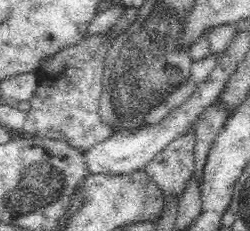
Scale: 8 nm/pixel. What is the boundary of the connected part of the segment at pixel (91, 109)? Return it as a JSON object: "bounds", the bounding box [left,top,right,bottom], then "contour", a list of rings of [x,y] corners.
{"bounds":[21,31,116,151],"contour":[[[106,31],[100,35],[86,36],[82,41],[70,47],[62,48],[53,55],[45,58],[41,63],[42,67],[37,69],[38,87],[34,93],[34,98],[30,99],[30,111],[26,112],[21,135],[47,137],[49,130],[58,130],[66,136],[68,144],[81,151],[90,149],[93,145],[105,141],[111,137],[115,131],[102,123],[99,115],[99,100],[103,83],[104,58],[114,43],[116,37],[111,37],[111,33]]]}

